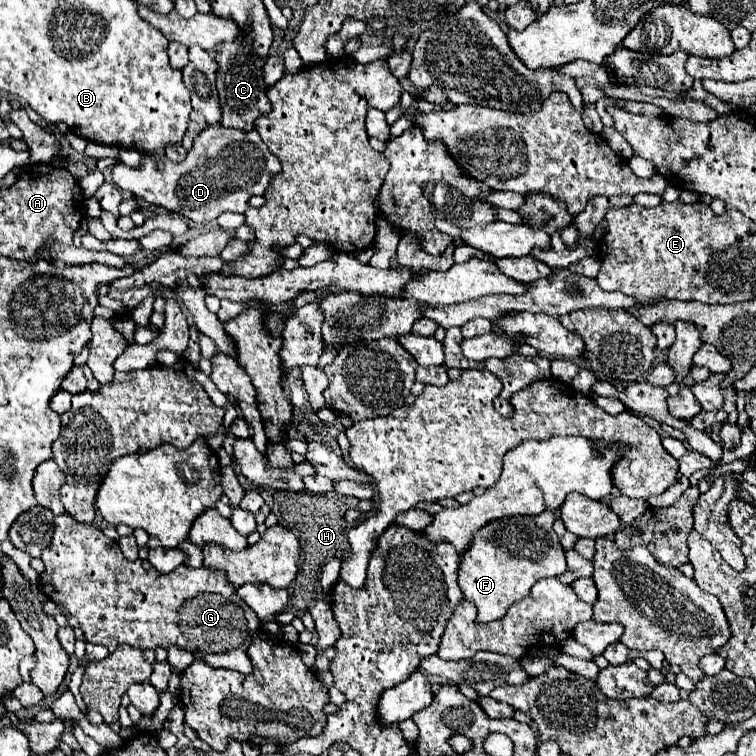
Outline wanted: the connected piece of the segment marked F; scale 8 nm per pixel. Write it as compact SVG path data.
M550 510L540 516L512 516L512 518L502 518L502 520L490 522L488 526L484 526L484 530L478 530L474 534L474 542L468 548L468 552L464 552L462 562L460 562L458 584L462 588L464 598L470 600L478 608L478 622L500 620L514 602L528 596L528 590L540 578L564 574L566 560L564 560L564 550L558 542L558 536L552 530L554 520L556 520L556 516Z

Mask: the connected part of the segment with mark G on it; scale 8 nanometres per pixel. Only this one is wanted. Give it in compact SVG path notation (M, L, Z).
M68 514L56 516L54 536L50 546L42 552L44 572L40 574L42 592L56 604L64 606L70 616L80 622L86 642L102 644L108 650L116 650L120 644L136 646L140 650L146 648L168 648L176 644L194 656L202 656L210 662L210 666L230 668L242 674L252 674L250 658L246 656L246 648L250 646L252 634L258 632L260 620L240 598L236 598L236 588L228 586L228 580L218 570L208 568L188 568L178 566L170 574L156 572L148 560L128 562L120 550L120 546L104 536L92 524L78 524Z

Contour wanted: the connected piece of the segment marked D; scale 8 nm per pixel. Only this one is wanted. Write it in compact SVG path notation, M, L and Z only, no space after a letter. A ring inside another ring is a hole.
M216 124L204 128L194 138L192 148L182 162L164 158L162 166L156 166L156 158L144 154L140 168L130 168L122 162L116 164L112 180L120 190L130 192L134 198L182 214L196 224L206 224L216 220L222 212L244 214L250 206L248 200L252 196L262 196L272 178L280 172L280 160L268 150L256 130L228 130Z

